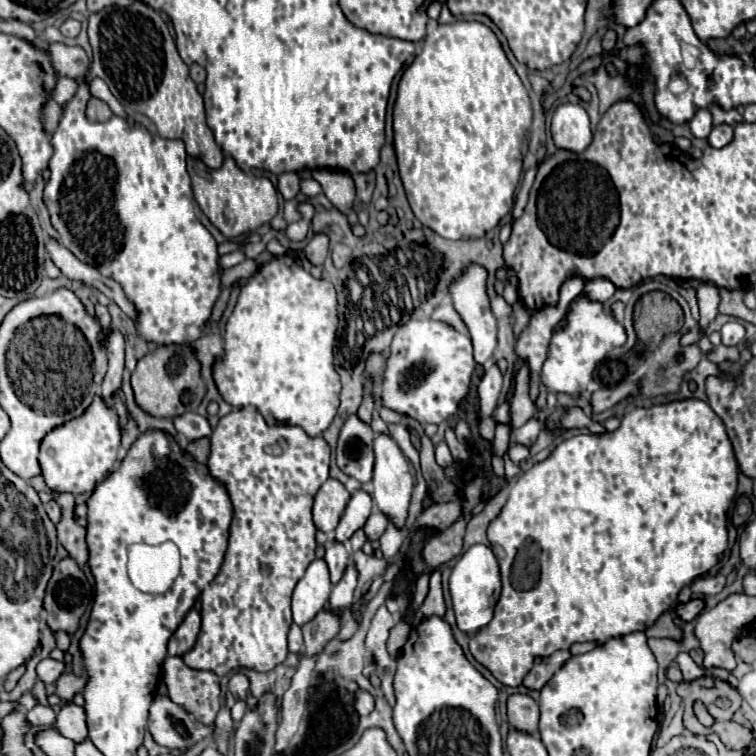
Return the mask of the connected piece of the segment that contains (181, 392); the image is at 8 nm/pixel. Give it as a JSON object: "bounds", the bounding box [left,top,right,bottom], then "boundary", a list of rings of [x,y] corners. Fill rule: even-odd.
{"bounds":[132,344,206,418],"boundary":[[[188,344],[158,346],[154,352],[148,352],[144,358],[140,358],[136,370],[132,372],[132,388],[136,402],[146,412],[166,418],[174,418],[190,410],[196,412],[206,396],[206,384],[200,376],[200,362],[194,348]]]}

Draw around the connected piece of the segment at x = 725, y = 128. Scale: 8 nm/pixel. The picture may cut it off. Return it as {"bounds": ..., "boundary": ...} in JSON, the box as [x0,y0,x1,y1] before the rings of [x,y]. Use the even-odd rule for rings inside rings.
{"bounds":[708,124,734,148],"boundary":[[[720,124],[720,126],[716,126],[716,128],[710,132],[708,144],[710,144],[712,148],[722,148],[722,146],[730,144],[732,138],[734,138],[734,128],[728,126],[728,124]]]}

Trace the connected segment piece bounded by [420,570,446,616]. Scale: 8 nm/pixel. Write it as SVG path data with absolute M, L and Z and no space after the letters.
M436 570L430 576L430 592L422 604L420 610L430 610L430 614L442 616L446 614L446 606L444 606L444 598L442 598L442 586L440 586L440 572Z

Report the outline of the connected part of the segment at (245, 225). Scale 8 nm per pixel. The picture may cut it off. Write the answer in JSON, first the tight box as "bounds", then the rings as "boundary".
{"bounds":[188,156,278,238],"boundary":[[[230,156],[216,170],[210,170],[198,158],[188,158],[188,174],[192,178],[194,200],[226,238],[238,238],[246,232],[252,232],[262,224],[268,224],[278,212],[278,192],[274,184],[268,178],[258,178],[242,172]]]}

